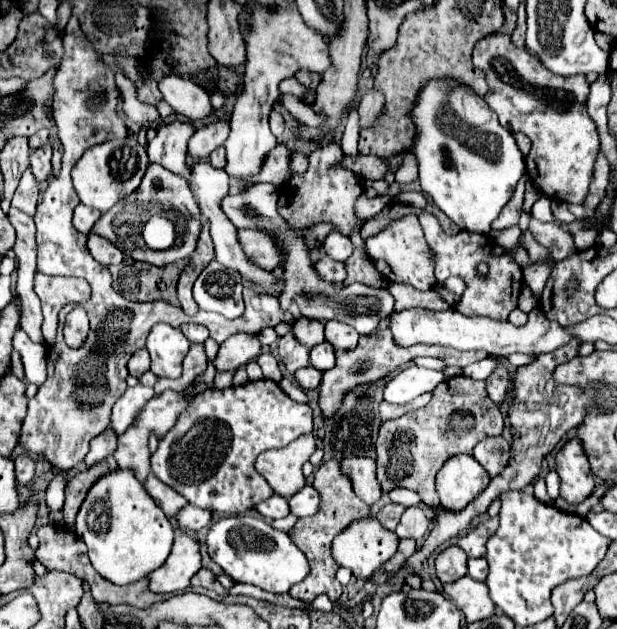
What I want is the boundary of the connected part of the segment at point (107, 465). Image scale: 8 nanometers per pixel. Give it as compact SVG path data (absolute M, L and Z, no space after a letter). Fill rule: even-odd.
M109 455L107 459L103 459L101 463L87 467L85 471L79 471L77 475L73 475L67 481L65 487L65 505L63 505L63 519L67 527L73 527L75 523L75 515L79 511L79 505L83 503L83 497L87 495L87 489L91 487L91 481L95 481L97 477L101 477L103 473L117 469L117 461L113 455Z

